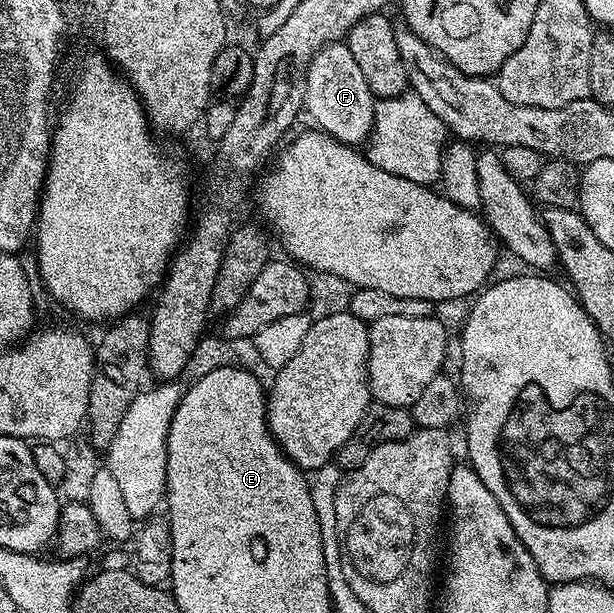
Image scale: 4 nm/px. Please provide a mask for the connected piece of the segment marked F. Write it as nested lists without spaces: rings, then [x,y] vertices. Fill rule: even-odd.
[[[335,41],[316,49],[311,60],[305,66],[302,78],[303,109],[311,116],[310,124],[322,129],[330,137],[347,145],[358,146],[366,142],[375,126],[375,94],[369,91],[369,83],[365,83],[365,75],[361,75],[361,67],[353,60],[353,53],[343,41]]]

